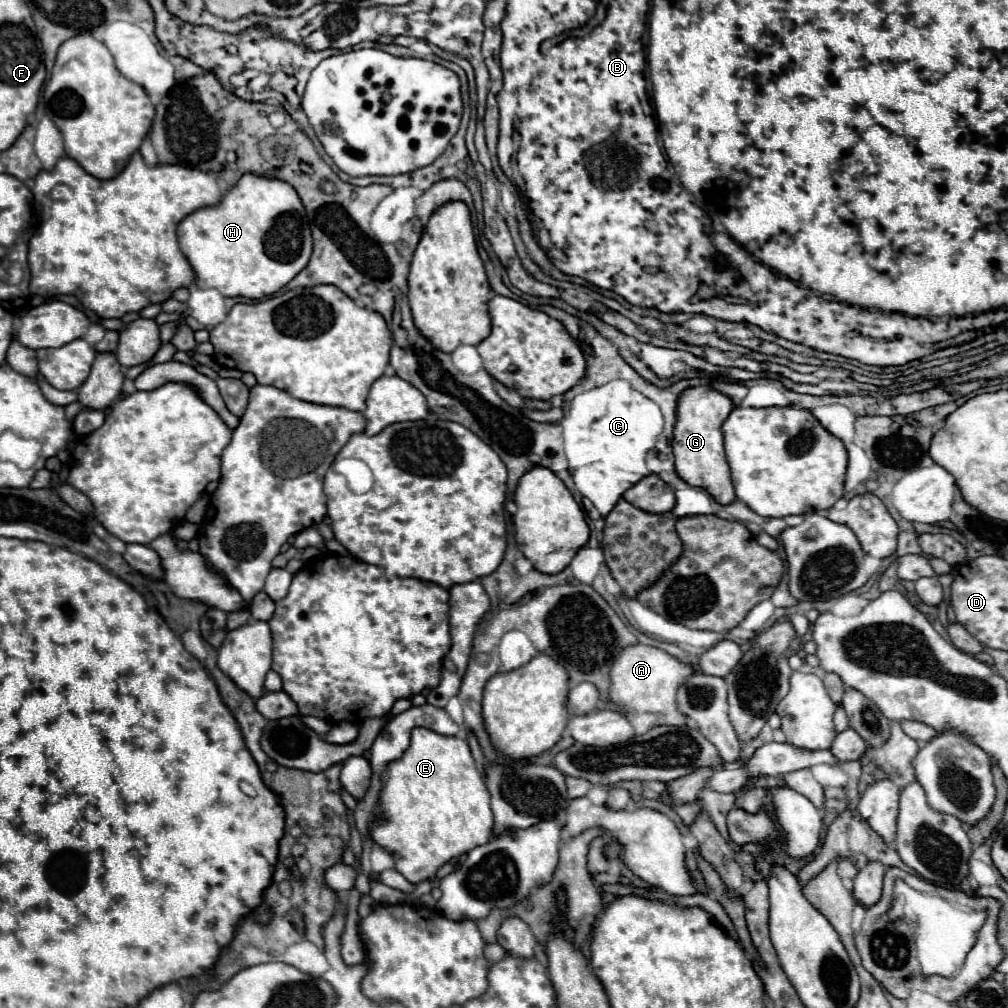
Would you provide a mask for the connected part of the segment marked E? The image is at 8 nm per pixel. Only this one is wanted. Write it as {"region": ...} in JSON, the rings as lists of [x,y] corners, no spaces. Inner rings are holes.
{"region":[[[416,726],[410,748],[388,768],[374,818],[372,840],[394,854],[396,870],[410,884],[428,880],[450,858],[488,842],[494,818],[488,790],[468,742],[460,736],[442,736]]]}

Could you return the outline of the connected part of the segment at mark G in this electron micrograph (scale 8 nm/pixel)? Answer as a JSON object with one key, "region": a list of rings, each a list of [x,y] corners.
{"region":[[[712,386],[686,388],[678,396],[676,406],[676,426],[672,440],[676,456],[676,472],[690,486],[708,490],[720,504],[730,504],[736,500],[734,486],[730,480],[730,468],[724,456],[724,436],[722,436],[722,424],[732,410],[734,410],[732,400],[726,394],[714,390]]]}

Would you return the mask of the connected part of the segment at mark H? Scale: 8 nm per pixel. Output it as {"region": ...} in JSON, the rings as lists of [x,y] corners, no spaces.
{"region":[[[244,174],[228,192],[226,196],[220,200],[220,204],[214,204],[214,206],[206,206],[206,208],[200,208],[200,210],[194,210],[192,214],[188,214],[180,224],[178,224],[178,242],[180,242],[180,248],[184,252],[184,256],[188,258],[194,274],[196,274],[196,284],[200,288],[216,288],[220,290],[225,297],[237,297],[244,296],[244,298],[252,298],[252,300],[262,300],[262,298],[268,298],[272,294],[276,294],[280,288],[284,288],[300,270],[306,268],[308,260],[310,260],[310,254],[312,254],[312,234],[310,234],[310,226],[308,226],[308,218],[306,218],[306,210],[302,206],[302,200],[300,196],[296,194],[296,190],[284,182],[284,180],[278,180],[278,178],[266,178],[266,176],[256,176],[256,174]]]}

